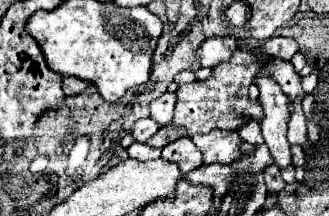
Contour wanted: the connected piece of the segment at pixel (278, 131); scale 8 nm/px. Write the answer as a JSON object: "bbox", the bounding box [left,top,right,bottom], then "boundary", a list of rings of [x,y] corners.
{"bbox":[239,43,291,169],"boundary":[[[239,43],[239,47],[245,47],[251,51],[251,55],[259,55],[259,61],[263,67],[259,67],[259,75],[255,75],[253,83],[259,87],[259,103],[263,107],[263,119],[261,119],[261,133],[263,139],[275,159],[275,163],[283,169],[291,165],[291,151],[289,151],[289,141],[285,137],[287,133],[287,123],[289,123],[289,97],[283,95],[281,87],[271,79],[269,71],[269,61],[271,57],[259,51],[259,47],[247,47],[245,43]]]}

